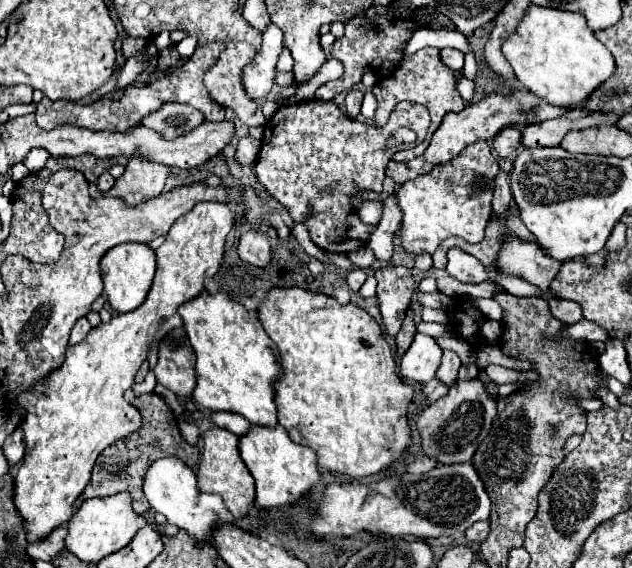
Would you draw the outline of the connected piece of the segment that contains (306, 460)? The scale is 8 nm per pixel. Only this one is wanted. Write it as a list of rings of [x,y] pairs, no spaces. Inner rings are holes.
[[[282,425],[268,429],[268,427],[252,427],[252,431],[248,431],[248,435],[240,437],[240,455],[246,463],[246,467],[250,469],[250,473],[256,479],[256,509],[286,509],[296,505],[300,499],[304,499],[304,495],[316,487],[316,483],[320,481],[320,471],[318,471],[318,461],[316,461],[316,453],[304,445],[296,445],[290,437],[288,431],[284,431]]]

